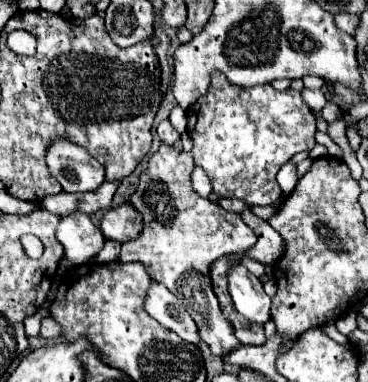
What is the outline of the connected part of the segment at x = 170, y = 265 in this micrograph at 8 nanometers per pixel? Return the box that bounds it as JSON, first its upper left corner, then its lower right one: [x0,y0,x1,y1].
[121,144,257,354]

